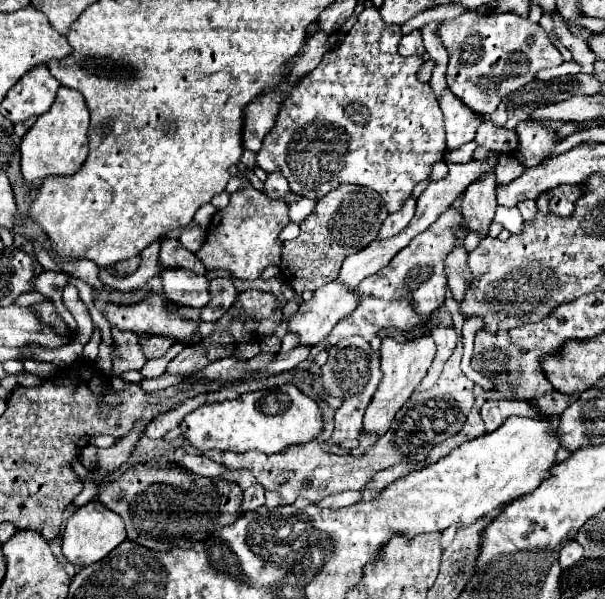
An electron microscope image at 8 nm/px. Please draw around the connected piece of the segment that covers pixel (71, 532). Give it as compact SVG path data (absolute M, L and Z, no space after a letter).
M93 499L87 505L79 507L67 519L61 547L63 547L63 555L69 563L73 563L75 567L87 567L91 563L101 561L103 557L107 557L125 539L127 539L127 533L125 533L125 525L123 525L121 517L117 517L111 509L105 509L105 505L101 505L101 501Z

